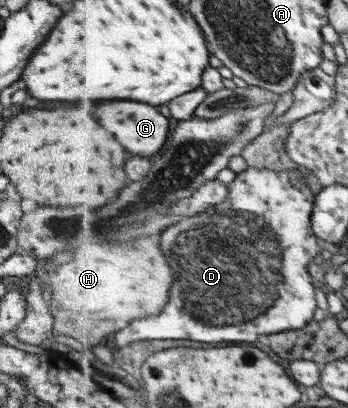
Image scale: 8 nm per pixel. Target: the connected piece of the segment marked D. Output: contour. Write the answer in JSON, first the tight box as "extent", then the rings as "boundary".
{"extent":[95,167,321,356],"boundary":[[[248,167],[245,171],[241,171],[235,175],[234,180],[228,184],[229,198],[221,205],[213,206],[207,212],[199,212],[189,217],[181,217],[170,227],[167,227],[159,236],[163,236],[163,250],[173,266],[173,270],[177,272],[177,282],[173,284],[173,292],[171,292],[171,300],[169,306],[165,308],[163,314],[153,318],[153,326],[149,326],[147,321],[135,320],[135,324],[131,322],[124,329],[121,329],[111,337],[95,337],[103,353],[107,356],[114,350],[123,350],[129,346],[131,342],[139,342],[139,340],[199,340],[199,342],[255,342],[259,340],[259,336],[265,337],[277,334],[283,331],[297,330],[305,328],[313,321],[313,314],[320,306],[320,300],[317,298],[314,279],[309,275],[309,262],[321,252],[321,245],[317,242],[317,236],[313,230],[312,214],[316,205],[316,195],[309,189],[309,186],[303,180],[303,177],[295,170],[259,170],[259,168]]]}

